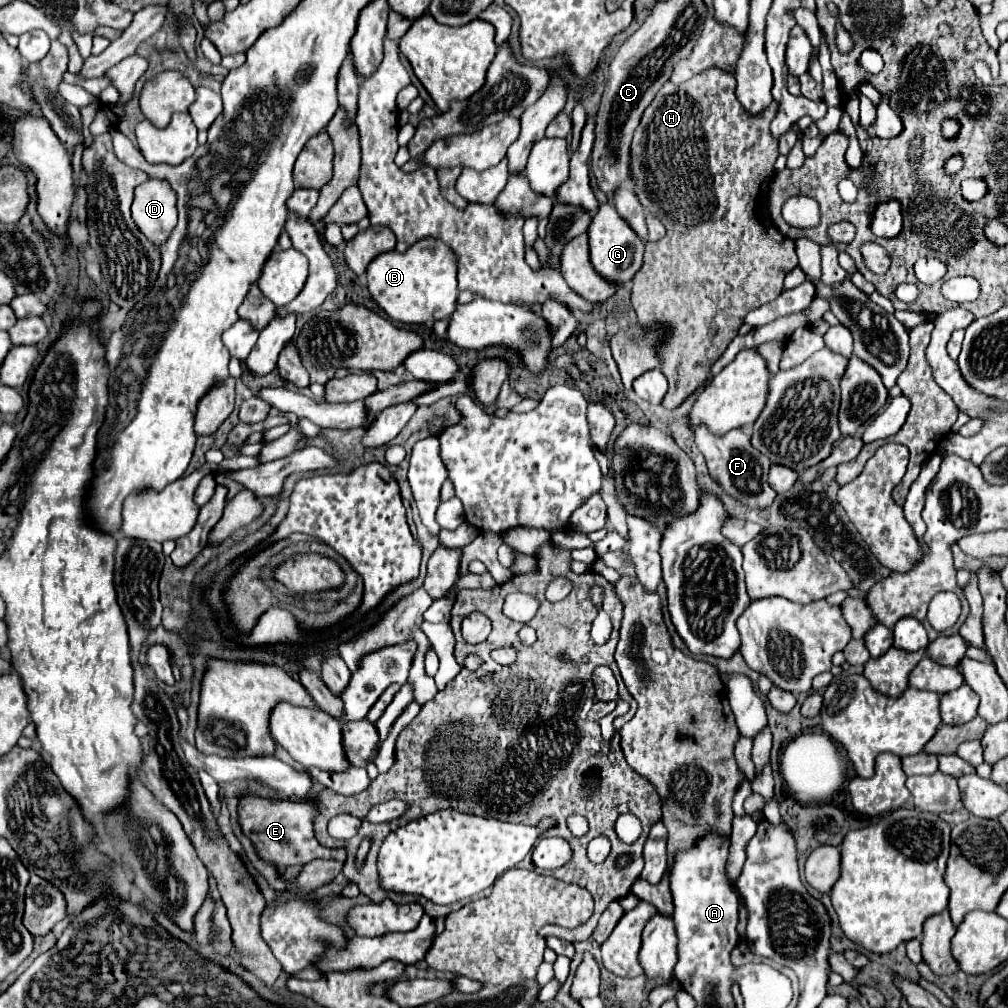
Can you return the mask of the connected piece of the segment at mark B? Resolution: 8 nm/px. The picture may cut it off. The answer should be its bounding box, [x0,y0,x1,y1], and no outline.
[365,237,459,325]

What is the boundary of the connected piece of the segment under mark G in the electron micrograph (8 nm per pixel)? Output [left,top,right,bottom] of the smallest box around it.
[587,203,645,285]

